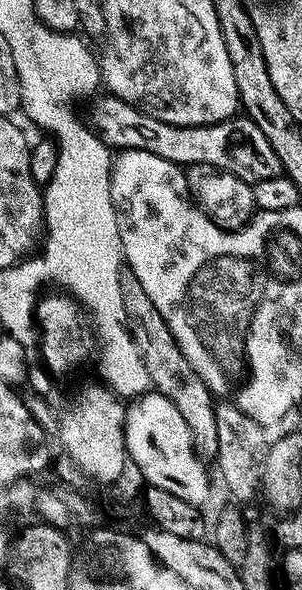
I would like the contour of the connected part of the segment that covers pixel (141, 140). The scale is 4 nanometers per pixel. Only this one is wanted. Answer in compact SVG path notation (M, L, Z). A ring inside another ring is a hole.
M104 95L93 107L93 121L91 128L102 142L114 151L143 150L148 154L157 155L161 159L167 159L176 165L193 168L195 166L207 166L218 169L222 173L235 175L243 180L245 185L255 186L263 181L273 180L284 174L283 165L273 149L269 139L259 125L246 116L238 116L236 119L227 120L218 125L208 127L177 127L163 123L138 107L123 102L112 95Z

